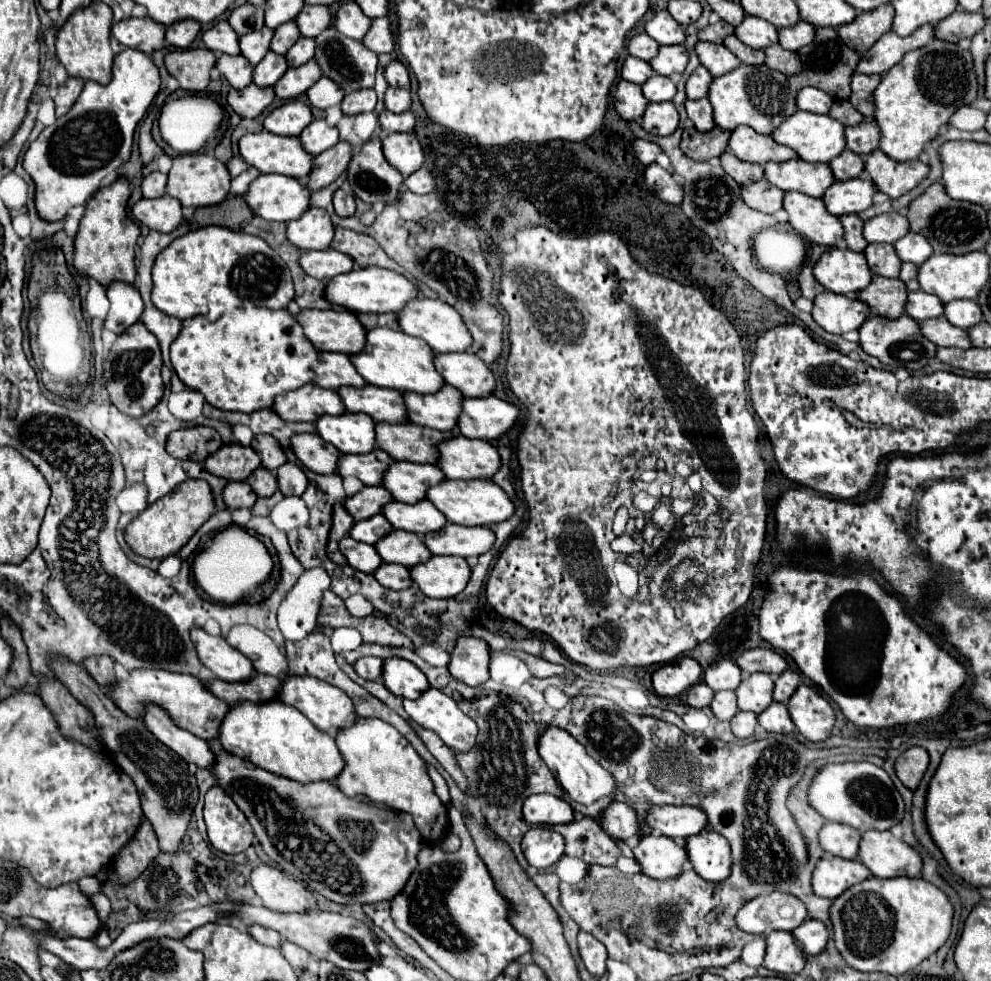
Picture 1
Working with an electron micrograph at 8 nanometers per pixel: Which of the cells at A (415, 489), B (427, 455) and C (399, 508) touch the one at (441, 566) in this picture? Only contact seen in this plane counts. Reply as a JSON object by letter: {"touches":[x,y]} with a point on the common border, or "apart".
{"A":"apart","B":"apart","C":"apart"}

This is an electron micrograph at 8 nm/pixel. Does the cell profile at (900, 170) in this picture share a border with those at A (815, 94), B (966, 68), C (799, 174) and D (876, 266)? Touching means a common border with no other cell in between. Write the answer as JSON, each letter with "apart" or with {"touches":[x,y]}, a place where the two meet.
{"A":"apart","B":{"touches":[895,159]},"C":"apart","D":"apart"}

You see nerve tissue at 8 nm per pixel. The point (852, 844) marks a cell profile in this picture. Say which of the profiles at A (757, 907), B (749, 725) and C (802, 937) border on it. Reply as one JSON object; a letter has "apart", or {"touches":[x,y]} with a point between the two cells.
{"A":"apart","B":"apart","C":"apart"}

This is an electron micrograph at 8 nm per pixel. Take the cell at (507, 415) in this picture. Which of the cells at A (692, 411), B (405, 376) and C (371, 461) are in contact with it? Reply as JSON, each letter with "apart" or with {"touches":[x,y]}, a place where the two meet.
{"A":{"touches":[521,410]},"B":"apart","C":"apart"}

